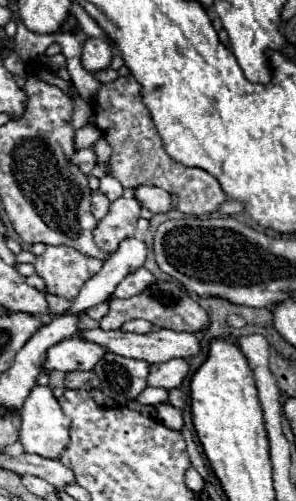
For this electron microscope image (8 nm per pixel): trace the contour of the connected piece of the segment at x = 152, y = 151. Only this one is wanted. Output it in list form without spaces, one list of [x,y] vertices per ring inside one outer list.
[[[120,76],[110,84],[102,84],[94,102],[96,126],[102,136],[112,146],[112,156],[108,162],[108,174],[120,180],[124,188],[140,188],[144,184],[152,184],[164,188],[170,194],[178,196],[178,210],[184,214],[206,216],[218,212],[218,208],[228,200],[218,180],[200,170],[200,168],[186,168],[172,160],[164,146],[162,138],[152,124],[152,116],[140,98],[140,84],[134,76]]]

